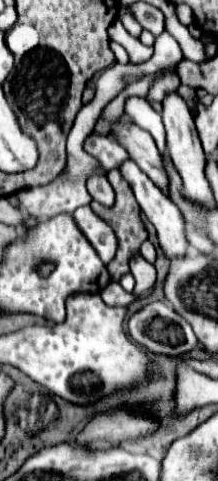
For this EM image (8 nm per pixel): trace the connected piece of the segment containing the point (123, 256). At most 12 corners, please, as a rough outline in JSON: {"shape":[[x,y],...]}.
{"shape":[[117,170],[107,172],[115,190],[111,208],[91,202],[119,238],[107,266],[117,282],[147,240],[141,208]]}

